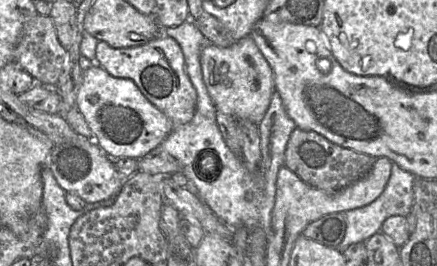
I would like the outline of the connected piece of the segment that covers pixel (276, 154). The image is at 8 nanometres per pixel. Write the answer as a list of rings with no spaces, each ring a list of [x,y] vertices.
[[[189,17],[176,27],[161,29],[165,35],[174,38],[182,49],[186,72],[197,92],[197,105],[193,119],[173,129],[167,138],[147,155],[165,152],[175,157],[181,163],[181,172],[188,182],[192,182],[196,187],[196,195],[220,220],[231,228],[245,227],[250,232],[260,227],[268,234],[269,242],[278,172],[285,165],[287,143],[297,127],[296,123],[287,114],[279,93],[275,91],[264,118],[258,124],[260,163],[255,171],[250,171],[243,158],[235,155],[226,144],[217,124],[217,109],[203,80],[200,55],[202,50],[212,43]]]

